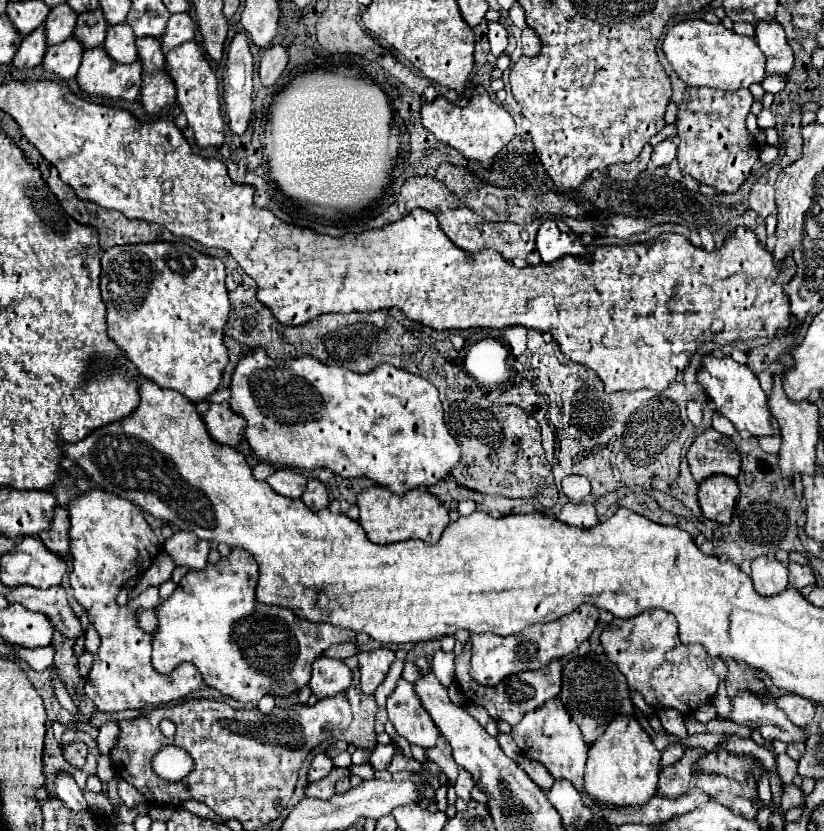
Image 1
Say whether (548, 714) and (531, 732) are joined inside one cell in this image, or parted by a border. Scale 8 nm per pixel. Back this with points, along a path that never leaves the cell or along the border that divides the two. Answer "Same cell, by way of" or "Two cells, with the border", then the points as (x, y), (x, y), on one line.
Same cell, by way of (539, 718)

